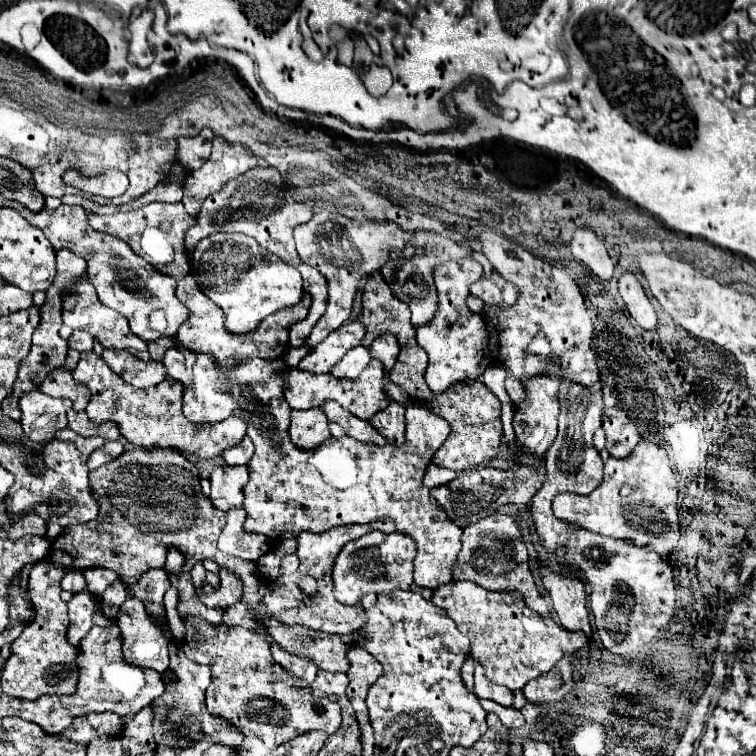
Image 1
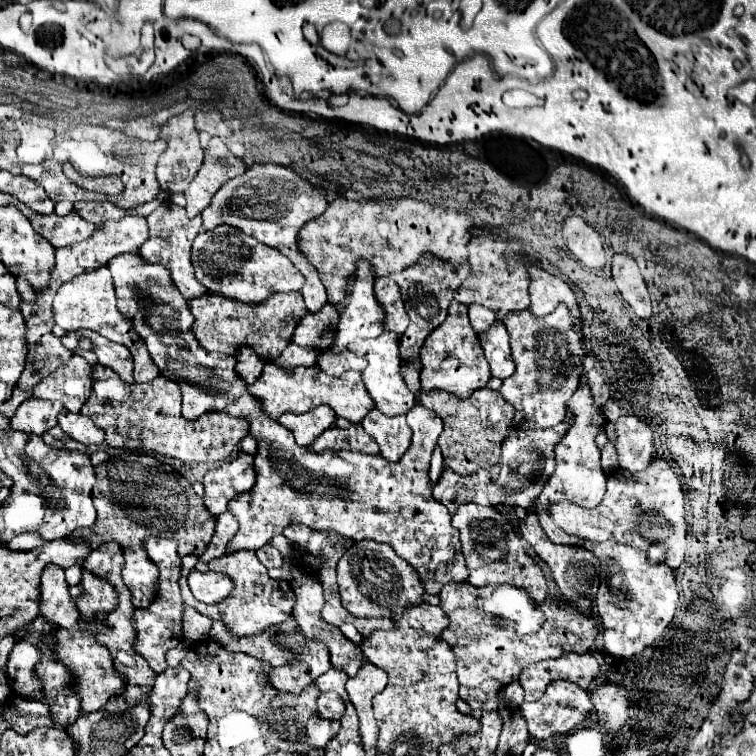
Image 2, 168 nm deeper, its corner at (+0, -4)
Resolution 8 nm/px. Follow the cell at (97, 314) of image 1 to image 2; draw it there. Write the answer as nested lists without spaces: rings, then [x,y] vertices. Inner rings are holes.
[[[108,267],[94,269],[90,273],[78,275],[76,279],[62,285],[60,291],[56,293],[56,297],[54,297],[54,319],[60,327],[64,327],[64,331],[92,329],[92,331],[98,331],[102,337],[124,345],[132,353],[134,381],[136,383],[150,383],[160,375],[158,367],[154,365],[144,341],[138,337],[138,333],[134,333],[134,327],[130,325],[130,321],[126,321],[126,317],[120,317],[118,307],[116,307],[116,295],[112,289],[114,289],[114,285],[112,285],[112,277],[110,277]]]

